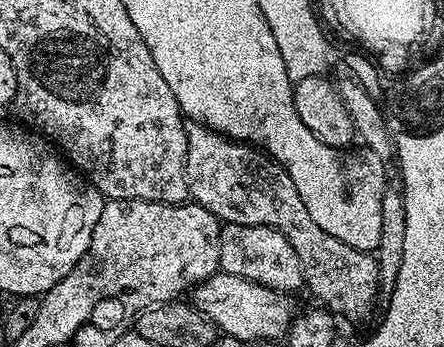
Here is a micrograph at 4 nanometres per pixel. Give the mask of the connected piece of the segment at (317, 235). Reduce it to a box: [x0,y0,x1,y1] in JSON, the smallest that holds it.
[185,125,381,319]

